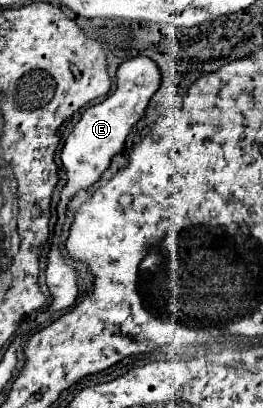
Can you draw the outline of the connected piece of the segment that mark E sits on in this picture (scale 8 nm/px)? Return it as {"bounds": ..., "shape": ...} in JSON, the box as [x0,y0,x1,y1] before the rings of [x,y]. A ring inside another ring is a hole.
{"bounds":[57,57,159,217],"shape":[[[133,57],[119,65],[117,89],[113,91],[113,95],[109,95],[105,101],[89,107],[83,113],[81,121],[67,137],[67,143],[61,151],[61,159],[67,167],[67,185],[61,193],[61,201],[57,207],[57,211],[63,211],[59,217],[65,215],[67,203],[75,197],[75,193],[85,187],[91,187],[101,177],[101,173],[109,167],[111,157],[123,149],[131,127],[145,115],[147,103],[157,89],[159,89],[159,69],[149,57]]]}

